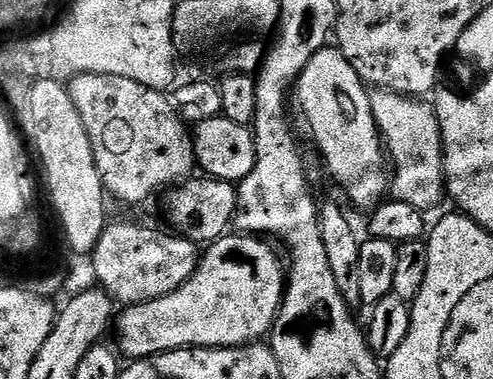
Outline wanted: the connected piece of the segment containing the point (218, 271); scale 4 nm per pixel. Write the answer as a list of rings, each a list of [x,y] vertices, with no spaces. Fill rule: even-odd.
[[[227,234],[213,241],[201,253],[197,270],[175,292],[143,304],[123,307],[117,313],[117,351],[135,361],[177,348],[240,348],[243,344],[261,341],[273,329],[284,291],[284,260],[274,253],[273,246],[254,234]]]

